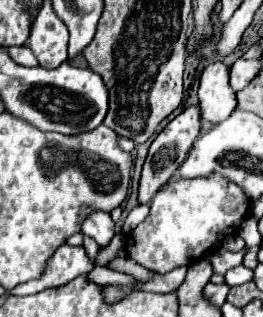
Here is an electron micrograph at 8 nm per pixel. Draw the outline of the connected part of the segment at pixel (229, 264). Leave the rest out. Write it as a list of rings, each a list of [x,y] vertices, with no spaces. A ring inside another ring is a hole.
[[[218,249],[216,253],[212,253],[210,263],[212,263],[214,273],[224,275],[228,269],[240,265],[242,259],[244,259],[244,253],[246,253],[246,249],[242,249],[242,251],[238,251],[238,253],[232,253],[232,251],[226,251],[226,249]]]

